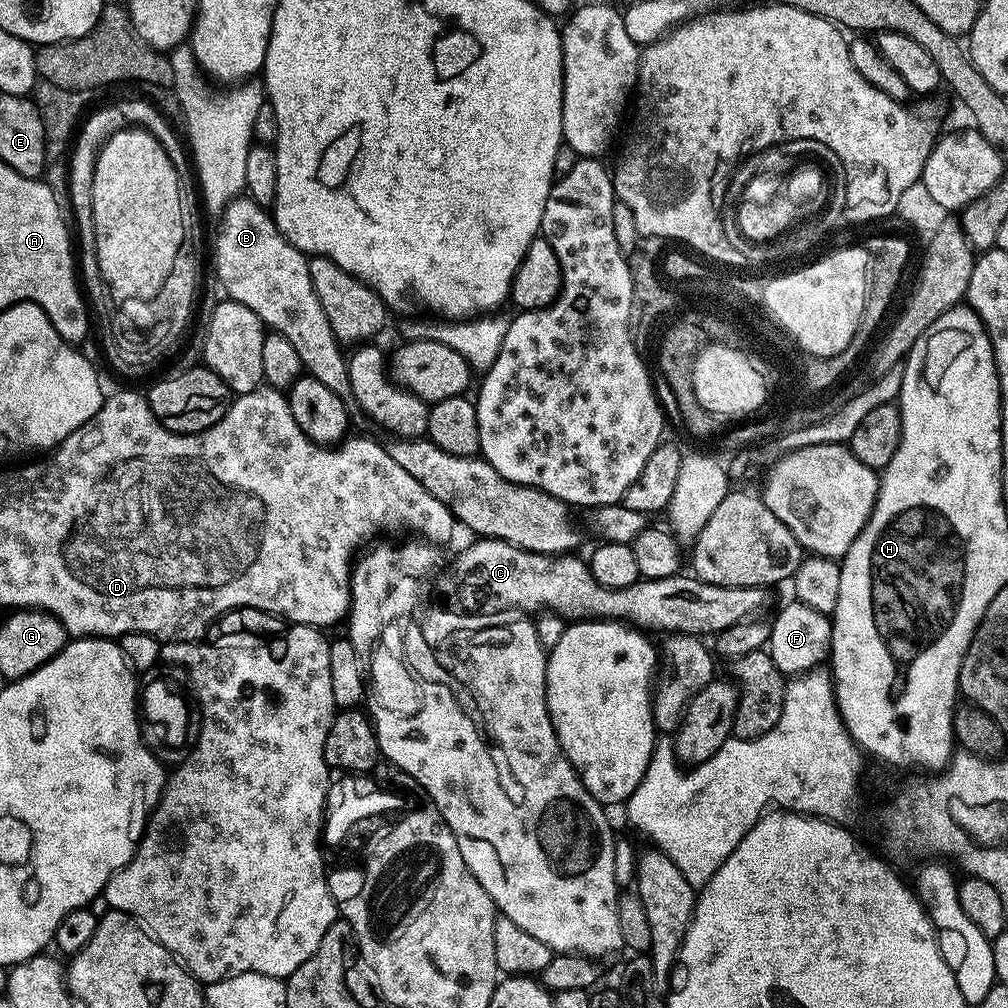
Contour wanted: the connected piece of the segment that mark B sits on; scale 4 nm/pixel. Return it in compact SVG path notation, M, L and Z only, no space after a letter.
M237 198L228 203L220 220L220 233L216 236L216 276L225 288L227 299L237 300L242 306L250 306L254 314L273 333L284 335L290 340L290 346L298 350L298 358L302 358L304 372L318 378L328 389L334 390L338 398L348 402L352 400L352 387L348 373L348 356L345 349L334 338L334 330L330 330L330 318L326 318L326 310L322 310L322 302L318 294L314 294L314 282L308 269L309 257L299 252L293 244L276 228L276 221L266 211L265 205L257 204L251 198Z

